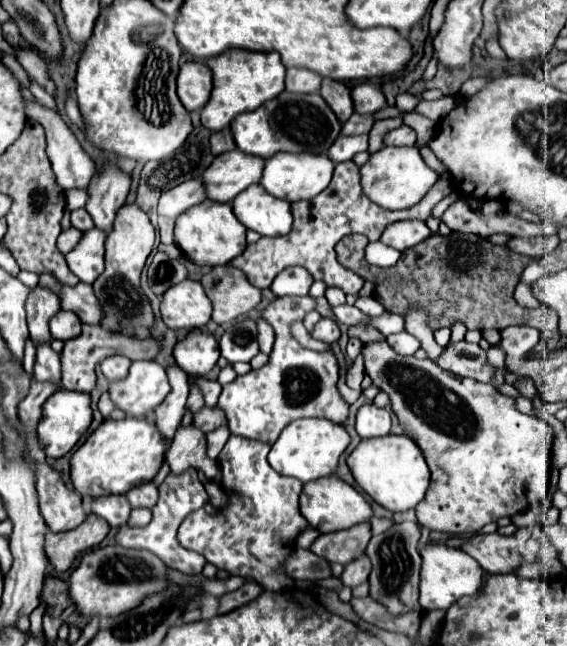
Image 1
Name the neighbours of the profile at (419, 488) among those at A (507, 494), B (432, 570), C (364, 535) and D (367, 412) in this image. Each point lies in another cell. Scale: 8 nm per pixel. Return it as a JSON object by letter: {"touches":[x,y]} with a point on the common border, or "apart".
{"A":{"touches":[426,464]},"B":"apart","C":"apart","D":{"touches":[375,436]}}

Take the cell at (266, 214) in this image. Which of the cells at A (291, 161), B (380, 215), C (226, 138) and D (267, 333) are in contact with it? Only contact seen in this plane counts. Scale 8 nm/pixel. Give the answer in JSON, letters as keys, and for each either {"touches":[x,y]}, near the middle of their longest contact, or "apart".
{"A":{"touches":[273,194]},"B":{"touches":[290,227]},"C":"apart","D":"apart"}

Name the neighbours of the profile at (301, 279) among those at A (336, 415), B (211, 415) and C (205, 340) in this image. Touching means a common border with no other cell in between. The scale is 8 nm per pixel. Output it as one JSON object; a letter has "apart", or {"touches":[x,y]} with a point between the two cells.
{"A":{"touches":[292,295]},"B":"apart","C":"apart"}

